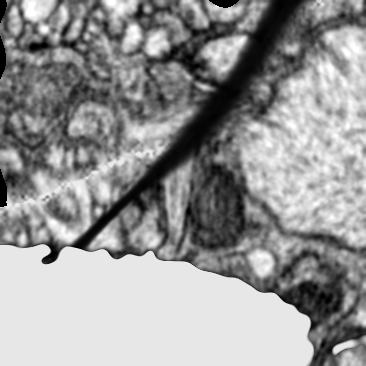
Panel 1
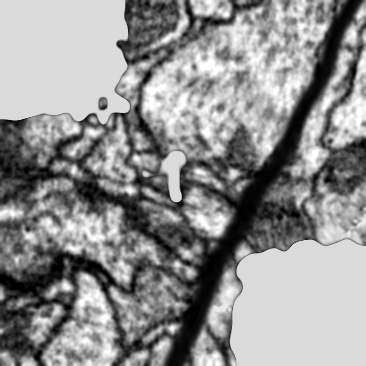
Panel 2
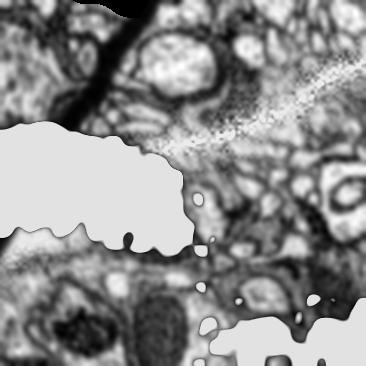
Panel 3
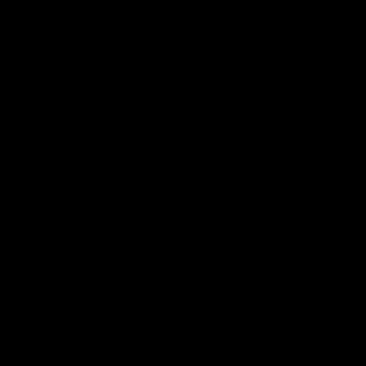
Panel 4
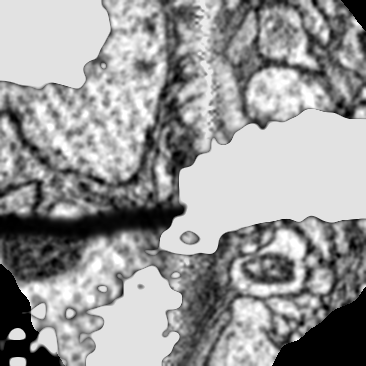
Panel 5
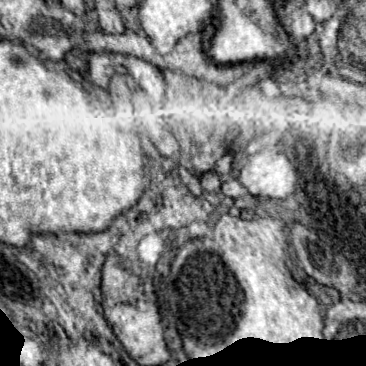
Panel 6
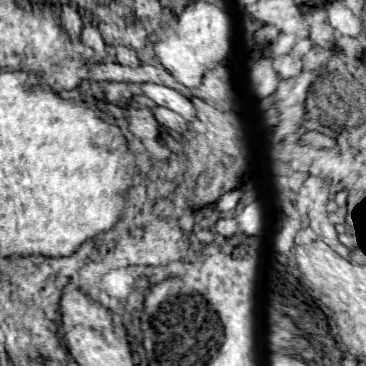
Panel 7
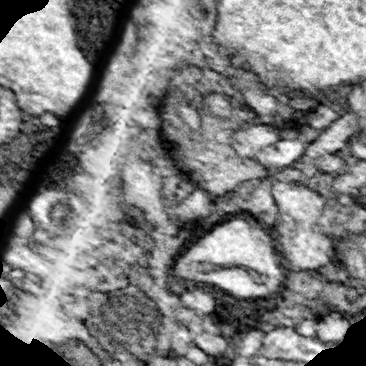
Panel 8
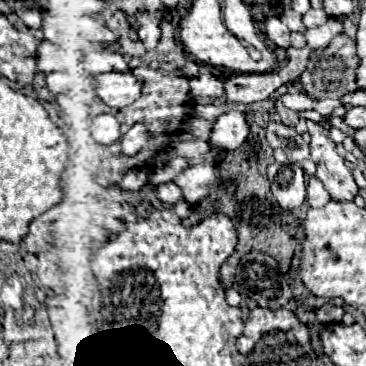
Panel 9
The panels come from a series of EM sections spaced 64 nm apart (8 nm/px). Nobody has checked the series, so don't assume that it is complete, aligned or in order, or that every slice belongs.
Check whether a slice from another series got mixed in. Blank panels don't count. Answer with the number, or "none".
2

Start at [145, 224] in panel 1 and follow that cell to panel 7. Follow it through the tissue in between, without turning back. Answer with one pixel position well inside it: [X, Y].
[228, 229]

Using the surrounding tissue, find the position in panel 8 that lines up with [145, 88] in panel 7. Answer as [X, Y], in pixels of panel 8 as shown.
[297, 147]

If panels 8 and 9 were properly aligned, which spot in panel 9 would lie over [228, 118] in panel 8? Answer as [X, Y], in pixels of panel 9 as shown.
[111, 118]

